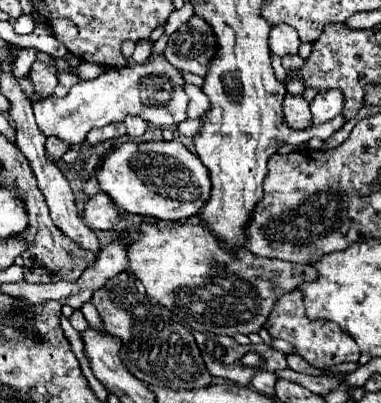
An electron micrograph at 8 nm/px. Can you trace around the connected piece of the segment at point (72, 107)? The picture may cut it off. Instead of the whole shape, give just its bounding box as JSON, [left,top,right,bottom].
[32,55,188,143]

